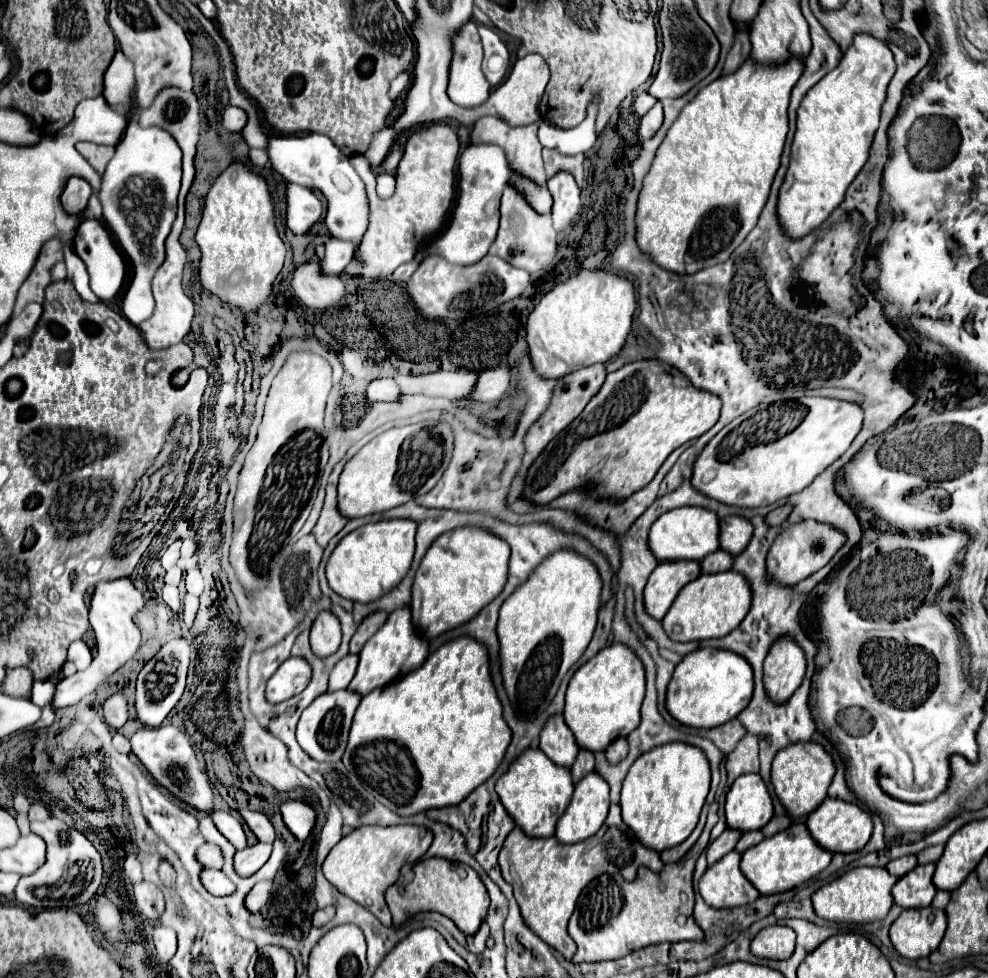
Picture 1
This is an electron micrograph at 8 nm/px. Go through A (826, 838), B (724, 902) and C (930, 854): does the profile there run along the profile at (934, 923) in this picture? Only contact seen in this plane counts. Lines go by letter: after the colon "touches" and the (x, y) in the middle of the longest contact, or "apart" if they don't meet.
A: apart
B: apart
C: apart

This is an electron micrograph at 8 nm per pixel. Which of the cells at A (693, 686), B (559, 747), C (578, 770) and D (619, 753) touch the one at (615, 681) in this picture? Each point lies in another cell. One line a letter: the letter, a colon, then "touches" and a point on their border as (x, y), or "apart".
A: apart
B: touches (571, 732)
C: touches (588, 750)
D: touches (615, 740)

